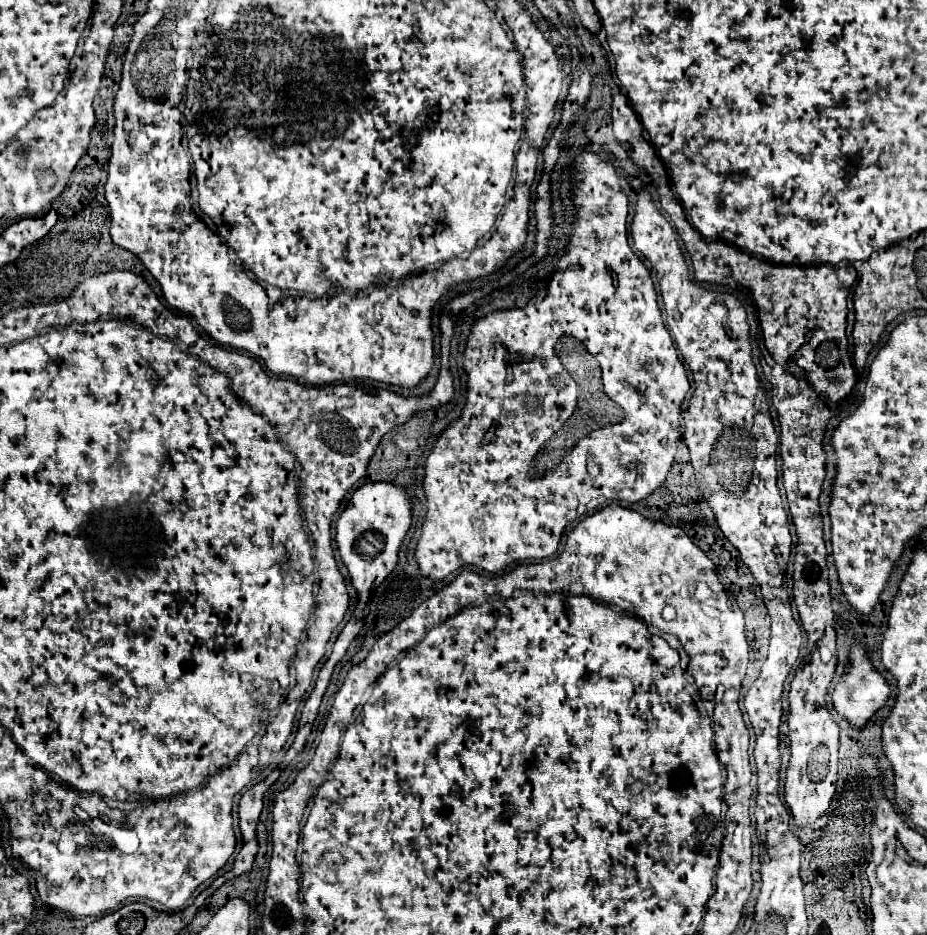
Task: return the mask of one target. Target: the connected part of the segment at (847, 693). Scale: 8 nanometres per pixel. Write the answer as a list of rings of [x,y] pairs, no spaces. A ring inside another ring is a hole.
[[[855,644],[851,648],[851,666],[845,670],[845,674],[841,676],[841,680],[837,682],[835,686],[835,692],[831,696],[831,702],[833,702],[833,708],[845,718],[849,720],[855,728],[861,728],[865,726],[865,722],[869,718],[873,718],[873,714],[885,704],[885,700],[889,698],[891,690],[889,690],[889,684],[883,680],[883,676],[879,676],[873,666],[869,664],[867,660],[867,652],[863,650],[863,646]]]

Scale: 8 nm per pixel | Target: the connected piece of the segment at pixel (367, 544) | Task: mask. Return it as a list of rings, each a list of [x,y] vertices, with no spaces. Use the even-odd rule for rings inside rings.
[[[367,482],[367,484],[363,484],[361,488],[357,488],[353,492],[351,500],[347,502],[345,510],[341,512],[341,516],[337,520],[337,526],[335,526],[335,530],[337,530],[335,532],[335,542],[337,542],[343,564],[349,570],[351,584],[357,590],[357,606],[355,606],[355,612],[353,612],[351,620],[345,624],[345,628],[337,636],[337,642],[333,646],[333,652],[331,652],[329,660],[319,670],[319,678],[315,682],[313,692],[311,692],[311,696],[307,698],[307,702],[303,706],[303,714],[301,714],[301,720],[299,720],[299,730],[297,730],[295,740],[285,752],[285,754],[289,754],[287,760],[293,758],[291,754],[299,754],[303,751],[307,736],[310,735],[312,730],[313,720],[317,716],[317,708],[321,704],[321,696],[323,696],[325,688],[329,685],[329,678],[331,678],[331,672],[335,668],[335,662],[339,662],[343,658],[347,646],[350,646],[351,640],[359,634],[359,630],[363,626],[363,606],[367,604],[371,590],[377,588],[389,576],[389,572],[395,568],[397,552],[399,552],[399,546],[401,546],[403,536],[407,534],[409,526],[411,526],[409,496],[403,492],[403,488],[393,486],[389,482]]]

